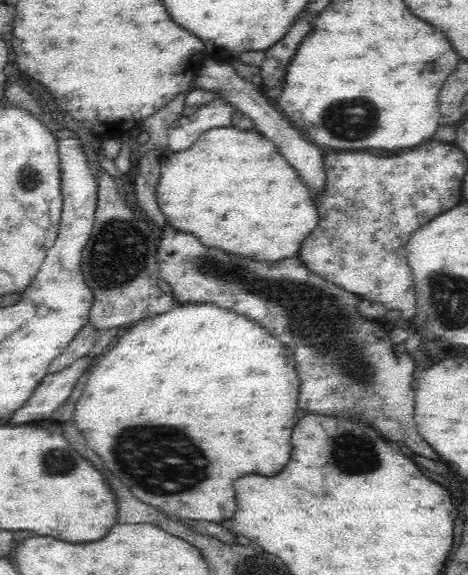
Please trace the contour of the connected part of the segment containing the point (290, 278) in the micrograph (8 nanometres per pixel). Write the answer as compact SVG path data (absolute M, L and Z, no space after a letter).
M165 227L158 246L157 263L160 282L178 299L180 303L214 303L216 307L232 309L240 315L257 321L273 337L280 337L296 355L296 367L300 377L300 399L298 405L314 405L302 407L312 413L360 413L360 417L374 419L372 425L388 437L392 443L404 443L404 451L418 453L422 457L440 461L430 445L418 435L414 423L414 391L410 389L414 361L412 357L399 359L396 356L397 347L390 343L388 332L380 325L360 317L356 303L358 297L352 293L344 293L344 289L336 289L336 285L324 281L324 278L314 275L296 257L288 261L278 261L276 265L260 265L260 261L244 261L244 257L224 257L224 253L212 253L212 249L204 249L196 237L188 233L176 233Z

